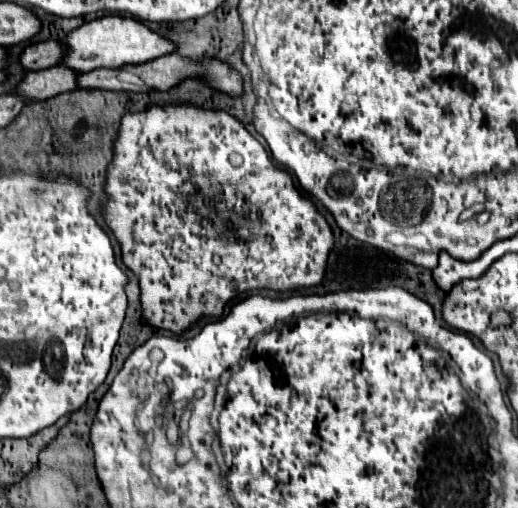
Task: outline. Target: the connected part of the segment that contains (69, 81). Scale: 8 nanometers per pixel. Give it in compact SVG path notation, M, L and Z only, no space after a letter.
M52 66L46 70L30 72L24 82L18 86L18 94L24 94L26 98L34 100L46 100L62 92L78 90L78 76L82 72L78 70L64 70L62 66Z

